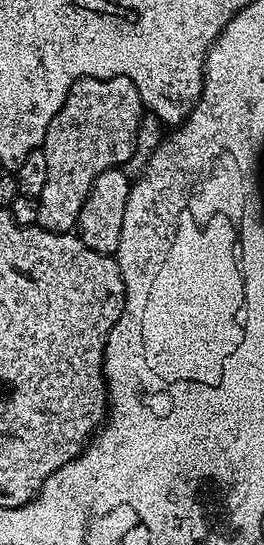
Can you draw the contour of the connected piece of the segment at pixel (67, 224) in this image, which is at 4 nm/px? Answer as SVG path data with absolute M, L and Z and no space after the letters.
M115 75L109 79L94 79L85 77L77 79L70 89L62 109L50 121L50 129L46 129L46 137L42 150L46 157L46 185L38 200L40 204L39 226L45 231L68 233L80 222L80 210L88 199L94 181L102 173L112 167L123 168L124 162L136 151L136 138L140 135L140 118L146 115L146 108L140 102L140 94L125 75Z

